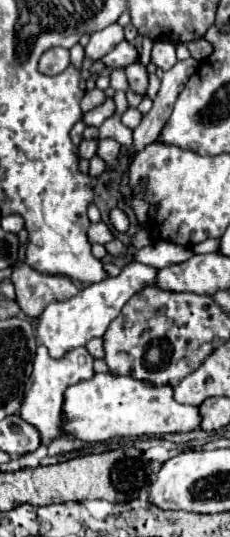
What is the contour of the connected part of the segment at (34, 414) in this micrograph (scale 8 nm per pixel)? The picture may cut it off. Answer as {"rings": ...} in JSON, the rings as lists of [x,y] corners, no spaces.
{"rings":[[[38,347],[36,359],[34,359],[34,371],[32,371],[32,387],[26,391],[26,397],[22,401],[22,409],[20,409],[20,417],[24,421],[30,421],[32,425],[36,425],[36,429],[40,431],[42,443],[50,443],[58,437],[64,435],[64,393],[70,385],[76,385],[80,381],[92,379],[94,377],[94,357],[88,353],[86,347],[82,349],[74,349],[74,353],[70,353],[70,357],[66,357],[66,361],[54,361],[48,355],[46,347]]]}

